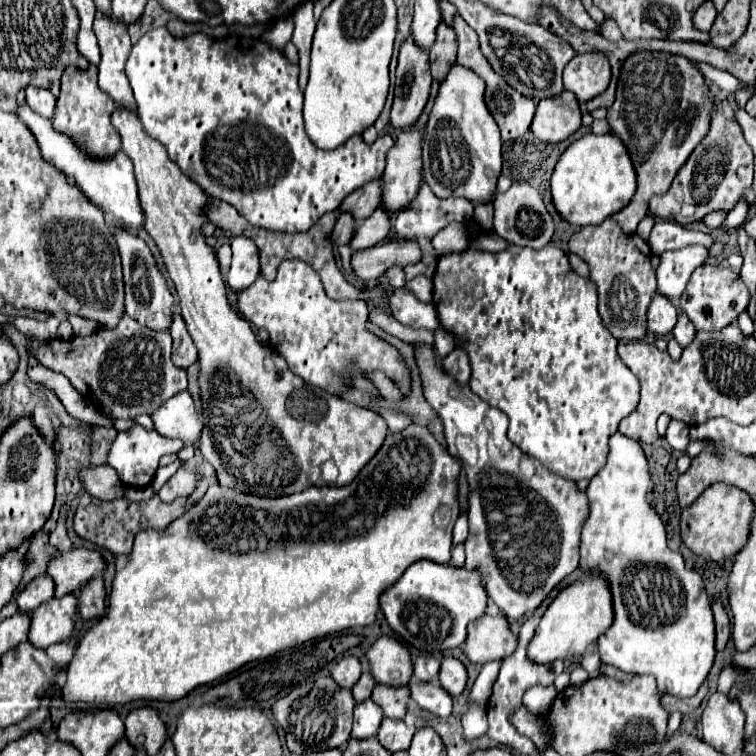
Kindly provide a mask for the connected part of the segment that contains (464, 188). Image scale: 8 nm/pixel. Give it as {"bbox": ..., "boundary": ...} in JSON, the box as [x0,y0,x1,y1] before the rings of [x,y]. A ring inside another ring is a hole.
{"bbox":[422,64,502,204],"boundary":[[[454,64],[448,78],[440,84],[426,124],[422,160],[424,180],[438,198],[458,196],[472,204],[494,200],[498,176],[502,172],[500,130],[484,104],[484,80],[460,64]]]}

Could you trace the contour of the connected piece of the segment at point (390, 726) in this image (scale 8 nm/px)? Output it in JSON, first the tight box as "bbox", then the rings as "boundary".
{"bbox":[378,718,416,752],"boundary":[[[384,718],[382,724],[380,724],[380,730],[378,730],[378,740],[390,752],[408,750],[414,732],[416,732],[416,728],[414,726],[406,726],[402,720]]]}

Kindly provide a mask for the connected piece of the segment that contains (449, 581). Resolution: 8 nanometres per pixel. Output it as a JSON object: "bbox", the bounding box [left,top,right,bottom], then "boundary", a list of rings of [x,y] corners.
{"bbox":[380,560,486,650],"boundary":[[[430,560],[414,562],[402,578],[386,588],[380,596],[380,610],[384,612],[390,628],[418,650],[450,650],[432,646],[464,644],[466,628],[472,620],[480,618],[486,610],[486,592],[480,584],[480,572],[468,572],[466,568],[452,568],[448,564],[436,564]]]}

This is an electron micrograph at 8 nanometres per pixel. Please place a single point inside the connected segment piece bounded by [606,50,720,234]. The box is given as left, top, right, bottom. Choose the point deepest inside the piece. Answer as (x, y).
(662, 105)

